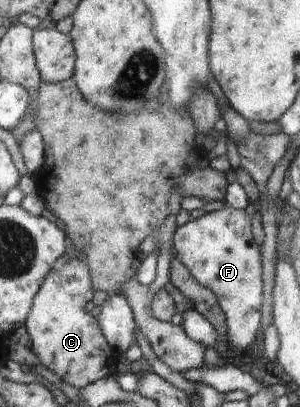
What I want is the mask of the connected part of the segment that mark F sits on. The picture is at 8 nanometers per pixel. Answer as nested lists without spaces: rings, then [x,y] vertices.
[[[228,204],[220,210],[204,214],[177,228],[174,251],[200,281],[212,289],[226,317],[227,347],[230,352],[246,352],[260,329],[262,281],[260,281],[260,247],[252,237],[250,215],[245,209],[232,209]]]

